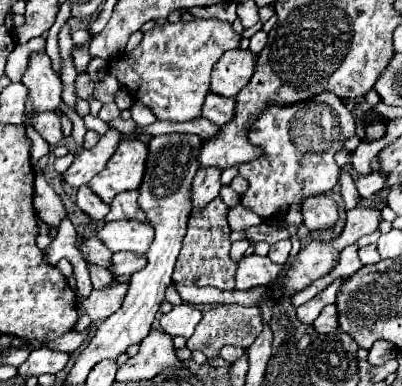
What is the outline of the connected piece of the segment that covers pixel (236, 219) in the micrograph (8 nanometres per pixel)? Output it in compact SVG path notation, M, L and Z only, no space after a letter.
M238 204L229 210L227 221L232 231L244 230L263 223L262 218L242 204Z

